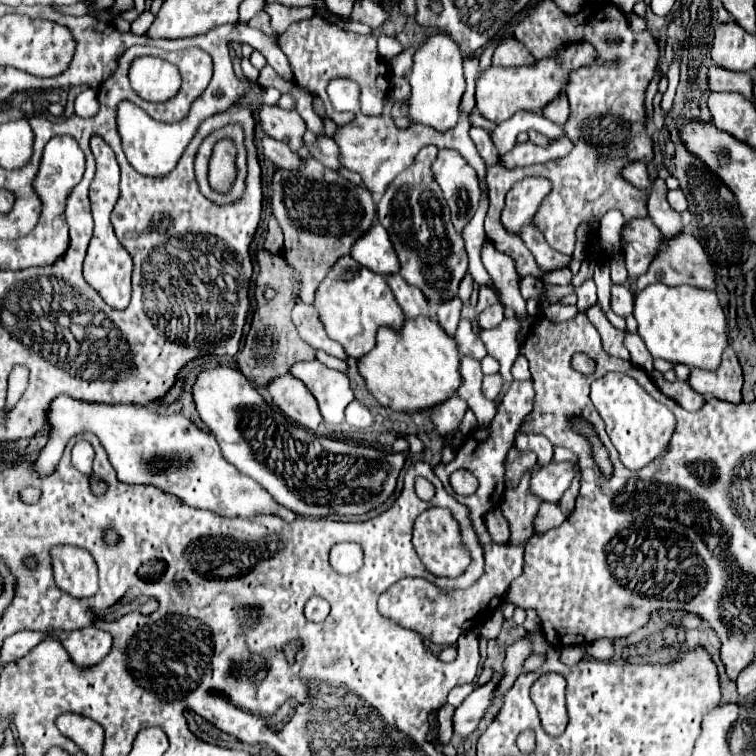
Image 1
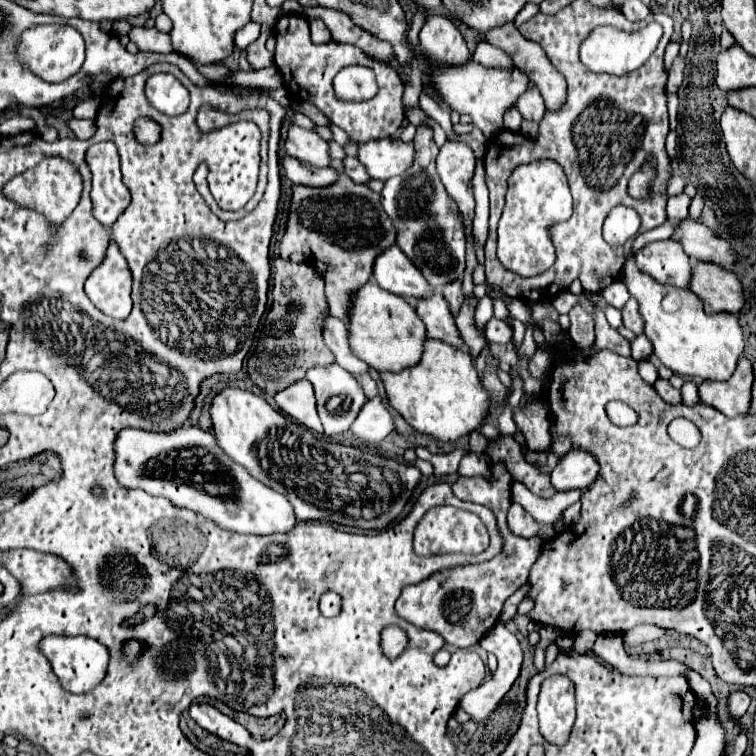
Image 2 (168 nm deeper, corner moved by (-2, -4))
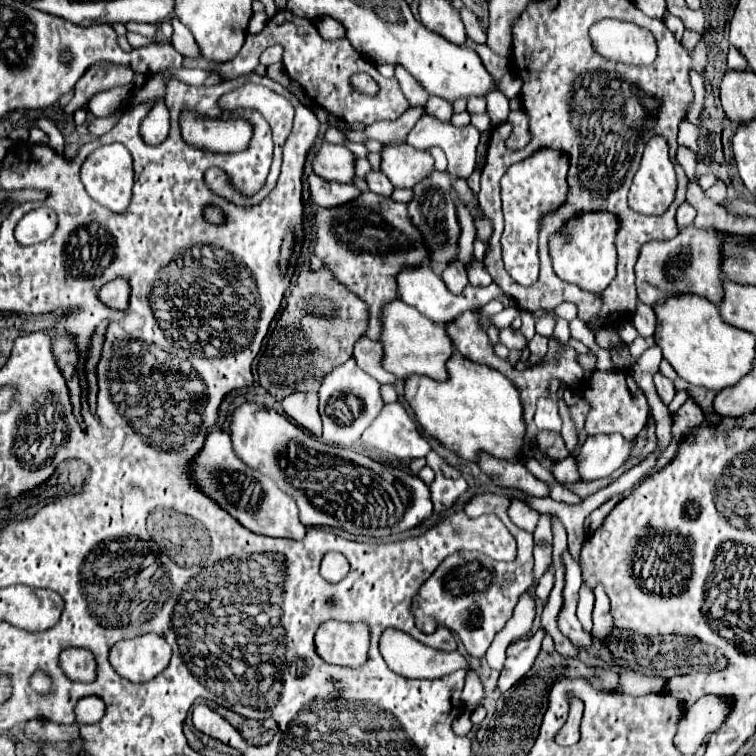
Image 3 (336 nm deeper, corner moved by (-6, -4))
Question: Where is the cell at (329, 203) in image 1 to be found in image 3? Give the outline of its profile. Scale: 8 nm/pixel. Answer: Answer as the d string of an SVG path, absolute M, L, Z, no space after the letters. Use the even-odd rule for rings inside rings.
M363 193L359 199L335 207L317 211L317 245L315 255L325 259L327 269L345 287L351 287L371 307L371 319L367 337L381 337L381 311L389 301L397 299L397 275L403 267L419 267L429 263L431 249L425 245L421 231L411 223L407 205L393 199Z

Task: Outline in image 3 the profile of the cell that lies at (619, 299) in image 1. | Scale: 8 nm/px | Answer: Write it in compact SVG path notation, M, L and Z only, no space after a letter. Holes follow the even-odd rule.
M639 303L635 317L633 317L633 325L641 337L653 337L655 327L657 327L657 317L655 317L653 307Z

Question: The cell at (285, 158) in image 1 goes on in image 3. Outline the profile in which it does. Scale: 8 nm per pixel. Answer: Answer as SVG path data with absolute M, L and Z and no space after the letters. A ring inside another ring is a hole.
M309 175L309 189L311 189L313 201L327 209L345 205L361 195L361 191L355 185L347 187L347 185L339 185L339 183L329 183L329 181L321 179L319 175Z

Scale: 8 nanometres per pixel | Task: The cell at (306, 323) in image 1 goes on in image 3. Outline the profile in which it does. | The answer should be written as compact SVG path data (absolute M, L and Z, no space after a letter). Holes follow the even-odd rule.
M367 337L359 339L359 343L355 343L355 353L353 359L359 363L359 367L363 367L363 371L367 371L371 377L375 377L379 383L395 383L395 375L387 373L381 365L383 359L383 345L379 341L371 341Z

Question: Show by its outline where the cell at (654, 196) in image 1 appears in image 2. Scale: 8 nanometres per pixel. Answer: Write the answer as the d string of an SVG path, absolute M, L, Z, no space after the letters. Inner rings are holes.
M689 217L677 223L671 239L681 243L685 253L693 261L697 261L697 259L713 261L713 263L719 263L725 269L729 269L731 263L735 261L735 253L731 251L727 241L715 237L709 227L705 227L703 223L697 223Z

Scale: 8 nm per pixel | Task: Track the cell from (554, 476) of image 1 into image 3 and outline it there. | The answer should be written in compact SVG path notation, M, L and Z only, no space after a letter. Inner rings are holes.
M593 435L577 451L579 473L585 481L603 479L619 469L633 453L635 441L627 441L623 435Z

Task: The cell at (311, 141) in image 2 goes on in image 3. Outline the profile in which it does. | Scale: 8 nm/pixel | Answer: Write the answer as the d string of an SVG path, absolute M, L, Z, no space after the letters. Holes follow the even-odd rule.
M325 143L313 159L313 171L327 181L353 183L355 155L347 147Z

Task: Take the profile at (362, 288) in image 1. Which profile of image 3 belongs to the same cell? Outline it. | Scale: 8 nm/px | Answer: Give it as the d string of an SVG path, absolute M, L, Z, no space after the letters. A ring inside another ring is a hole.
M395 299L383 309L383 335L381 343L385 349L383 367L399 379L407 379L409 375L425 375L437 381L447 381L447 361L453 357L455 347L451 337L445 333L445 327L439 323L431 323L431 319L419 315L413 307L407 307L403 301Z

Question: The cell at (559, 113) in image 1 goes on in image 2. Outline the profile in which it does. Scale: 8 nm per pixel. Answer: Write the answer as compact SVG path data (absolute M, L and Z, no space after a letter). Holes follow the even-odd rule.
M505 23L503 27L495 27L493 31L485 33L485 39L487 39L491 45L503 49L503 51L511 57L513 65L515 65L517 69L521 69L523 73L527 73L530 81L533 81L533 83L537 85L537 89L539 89L539 93L541 93L541 97L543 97L543 101L545 101L545 107L547 107L549 111L557 111L557 109L561 109L561 107L565 105L565 101L567 101L567 83L565 83L563 75L559 75L559 71L555 71L555 67L553 67L551 61L547 59L545 51L543 51L539 45L533 45L531 41L527 41L527 39L515 29L513 23Z

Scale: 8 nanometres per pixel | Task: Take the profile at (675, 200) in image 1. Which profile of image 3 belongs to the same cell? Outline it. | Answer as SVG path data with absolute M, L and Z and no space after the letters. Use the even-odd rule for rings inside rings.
M685 201L685 203L679 207L679 211L677 211L677 225L679 225L679 229L689 227L689 225L693 223L695 215L697 215L697 211L695 211L695 209Z

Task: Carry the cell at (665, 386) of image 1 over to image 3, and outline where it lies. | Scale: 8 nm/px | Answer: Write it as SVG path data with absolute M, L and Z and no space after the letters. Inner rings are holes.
M655 373L655 375L653 375L653 383L655 383L655 387L657 387L657 393L659 393L661 401L663 401L665 405L669 405L669 403L673 401L673 397L675 397L673 381L667 379L667 377L663 377L661 373Z

